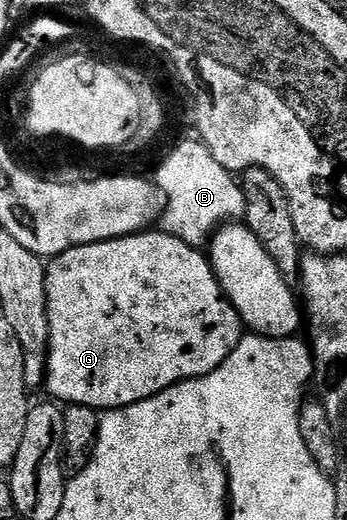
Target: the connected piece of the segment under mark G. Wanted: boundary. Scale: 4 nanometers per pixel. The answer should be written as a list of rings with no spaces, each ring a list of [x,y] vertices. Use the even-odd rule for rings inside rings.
[[[143,231],[131,233],[129,237],[117,237],[115,241],[97,241],[91,245],[72,247],[59,257],[49,258],[46,271],[46,314],[50,328],[50,356],[46,358],[45,392],[50,392],[55,402],[66,405],[83,405],[89,409],[105,411],[107,409],[123,409],[132,403],[140,403],[157,393],[163,393],[168,387],[178,385],[182,381],[190,381],[194,377],[203,377],[238,346],[238,341],[244,335],[242,318],[230,306],[230,302],[218,286],[214,268],[210,266],[207,254],[201,248],[194,248],[178,237],[163,231]]]

